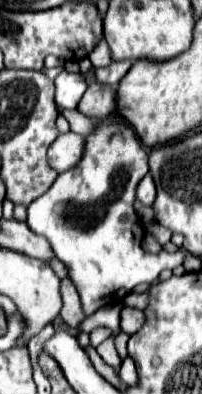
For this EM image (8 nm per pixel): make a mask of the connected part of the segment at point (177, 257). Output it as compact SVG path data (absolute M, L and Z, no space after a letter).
M122 118L96 122L94 132L86 136L80 162L62 172L50 190L28 206L26 224L32 232L44 236L56 258L68 268L86 316L106 304L120 304L138 284L152 284L162 270L174 270L184 264L186 252L146 254L142 250L142 226L134 210L134 190L148 174L148 150L136 132Z

